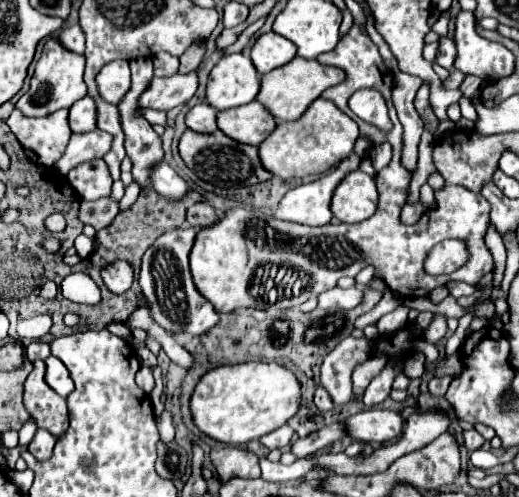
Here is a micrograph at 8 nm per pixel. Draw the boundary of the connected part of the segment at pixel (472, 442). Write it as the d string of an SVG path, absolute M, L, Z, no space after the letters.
M470 428L470 430L464 430L464 446L466 446L466 450L468 452L474 452L474 450L478 450L478 448L482 448L482 444L484 444L486 440L474 430L474 428Z

